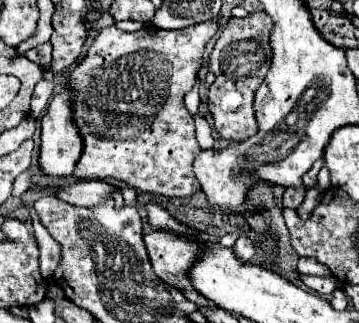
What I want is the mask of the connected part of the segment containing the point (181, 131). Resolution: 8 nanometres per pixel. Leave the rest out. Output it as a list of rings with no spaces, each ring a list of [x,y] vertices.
[[[204,21],[176,31],[146,25],[140,31],[126,33],[112,25],[98,33],[88,55],[68,79],[68,87],[74,89],[74,121],[84,139],[84,151],[74,169],[76,179],[110,177],[124,181],[136,191],[166,197],[190,197],[200,191],[200,183],[192,173],[192,163],[200,153],[200,145],[194,135],[194,117],[184,107],[184,95],[192,91],[202,67],[204,47],[218,27],[218,21]]]

